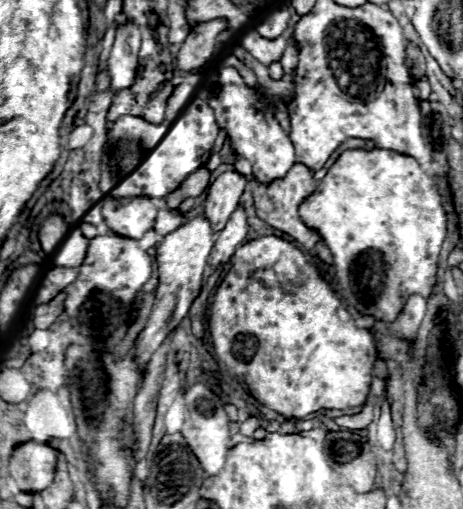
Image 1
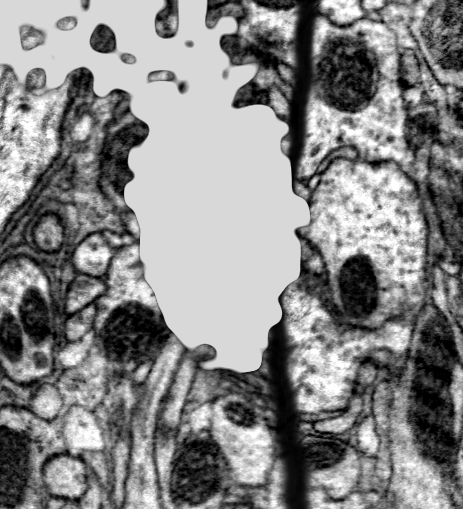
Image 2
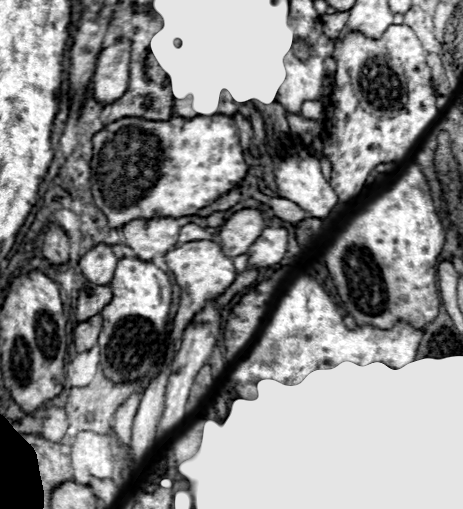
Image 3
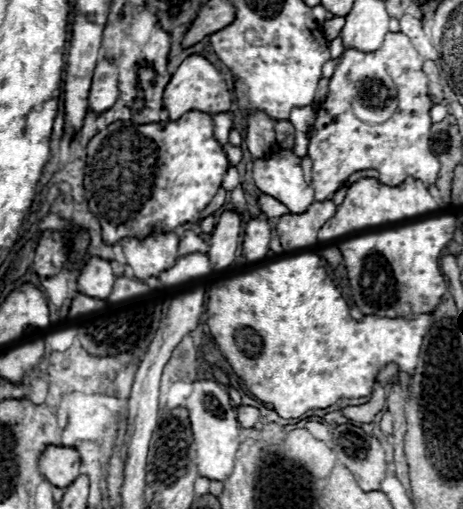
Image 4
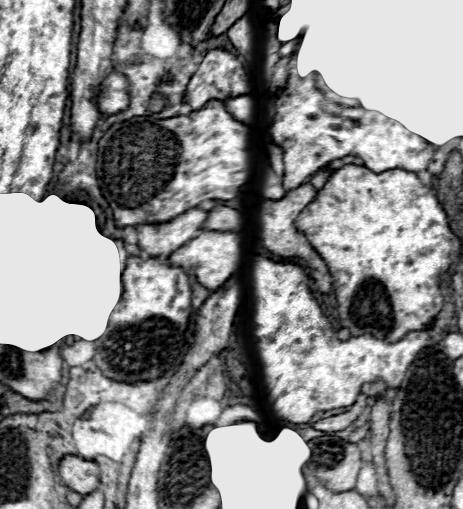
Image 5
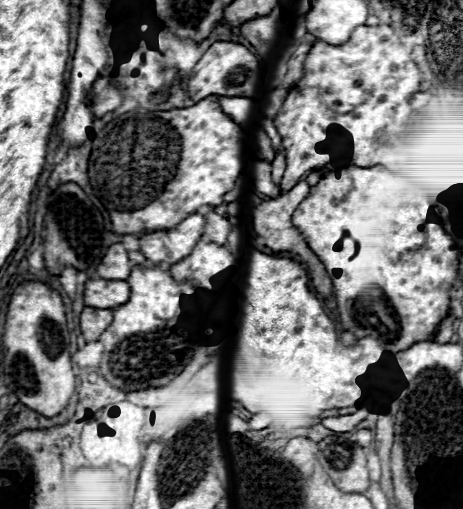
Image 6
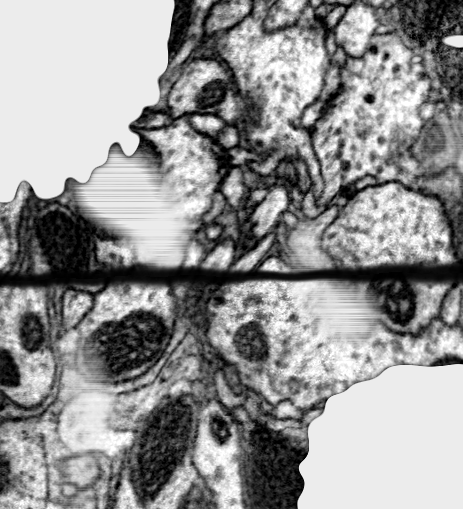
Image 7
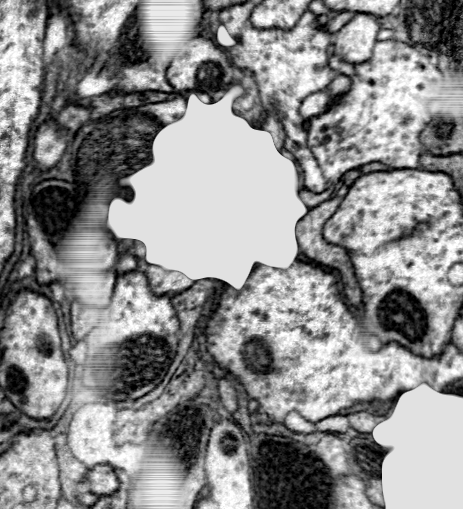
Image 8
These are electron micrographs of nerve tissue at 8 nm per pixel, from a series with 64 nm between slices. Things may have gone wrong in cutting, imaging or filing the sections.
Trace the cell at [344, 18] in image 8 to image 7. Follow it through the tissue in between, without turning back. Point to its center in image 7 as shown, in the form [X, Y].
[335, 17]

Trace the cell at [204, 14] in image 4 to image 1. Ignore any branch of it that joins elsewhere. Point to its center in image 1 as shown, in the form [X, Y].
[197, 49]

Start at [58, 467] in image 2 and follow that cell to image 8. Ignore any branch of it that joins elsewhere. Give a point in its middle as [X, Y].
[102, 481]

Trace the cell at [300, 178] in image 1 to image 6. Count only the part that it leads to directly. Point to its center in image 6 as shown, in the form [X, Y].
[272, 218]

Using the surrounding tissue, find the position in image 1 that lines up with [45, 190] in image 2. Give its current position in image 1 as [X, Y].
[46, 195]

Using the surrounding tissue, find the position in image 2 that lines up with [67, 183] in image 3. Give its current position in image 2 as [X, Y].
[69, 173]

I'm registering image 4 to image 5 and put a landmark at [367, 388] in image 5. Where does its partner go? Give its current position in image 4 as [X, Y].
[384, 378]

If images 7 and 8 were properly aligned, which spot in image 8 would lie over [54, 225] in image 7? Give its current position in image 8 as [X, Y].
[51, 197]

